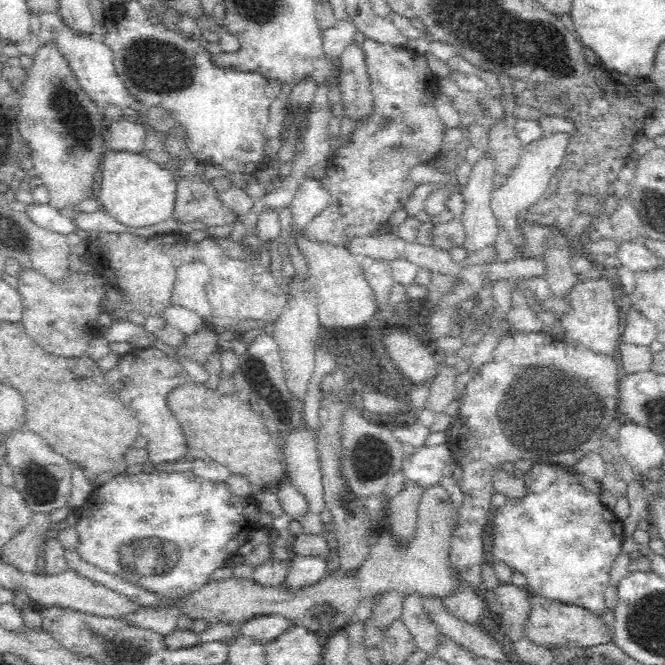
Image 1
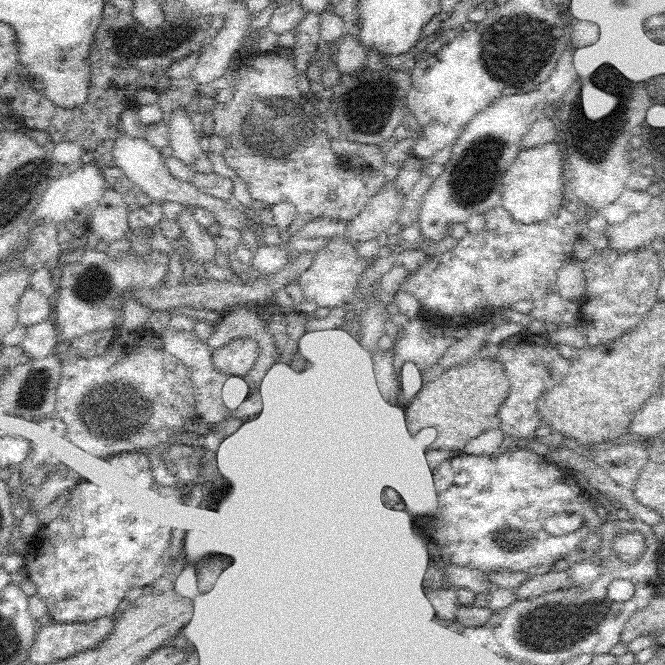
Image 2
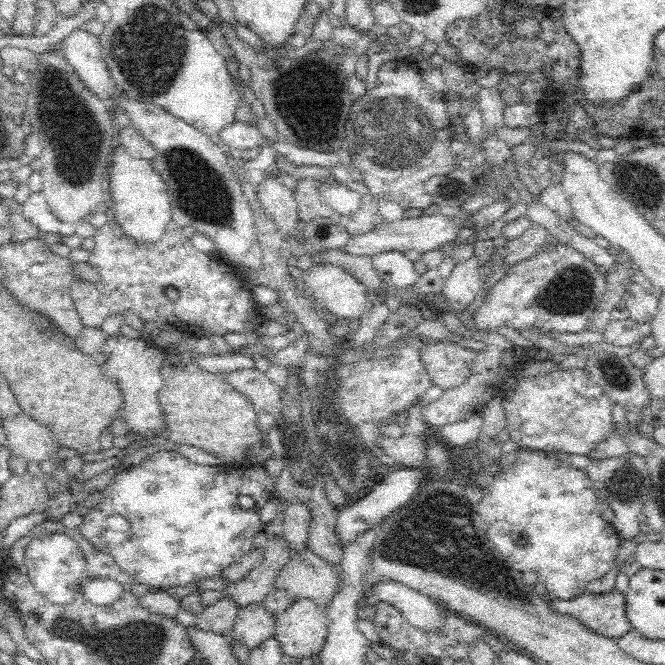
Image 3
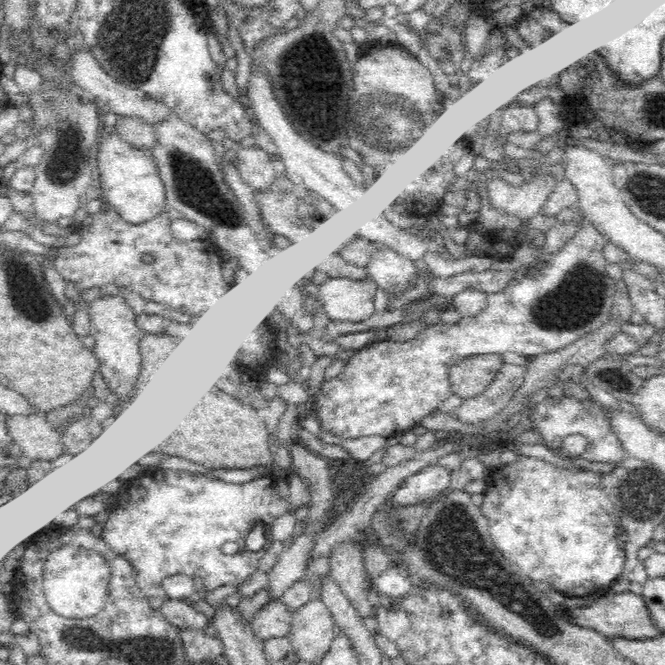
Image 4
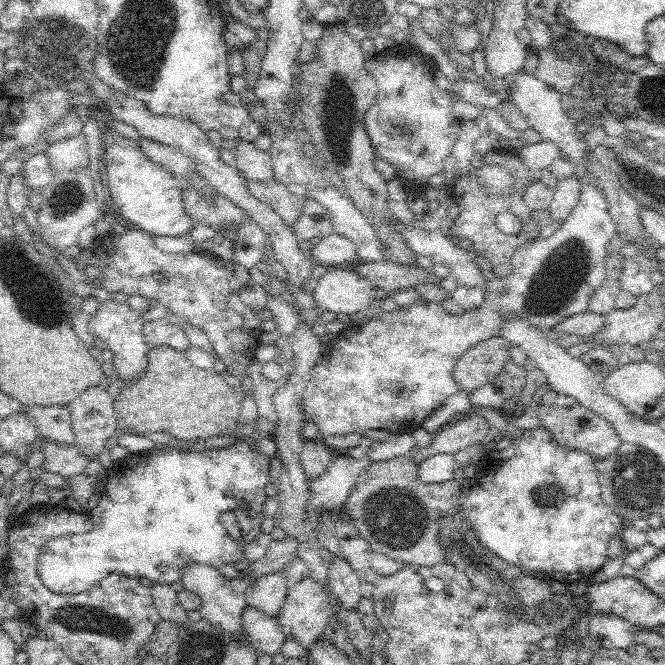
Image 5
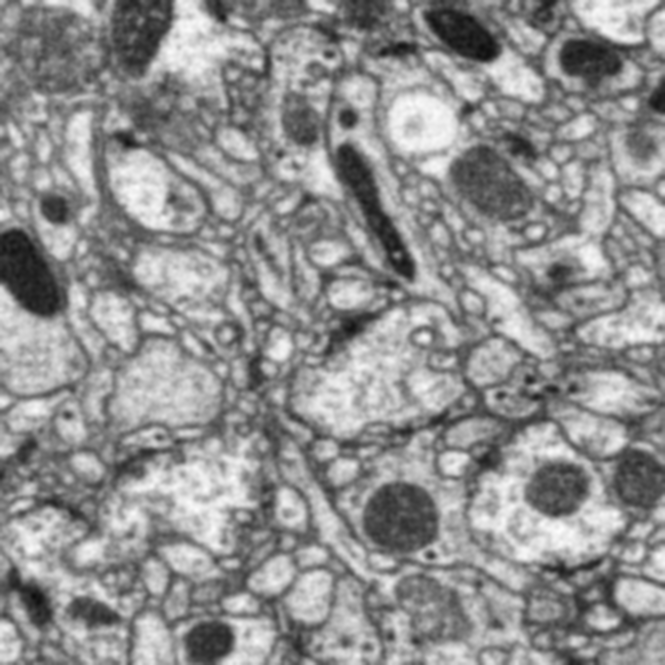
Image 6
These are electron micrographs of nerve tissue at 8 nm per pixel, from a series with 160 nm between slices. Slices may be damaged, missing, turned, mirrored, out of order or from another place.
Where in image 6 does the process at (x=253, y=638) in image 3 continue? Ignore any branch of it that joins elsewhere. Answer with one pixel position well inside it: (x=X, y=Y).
(x=272, y=579)

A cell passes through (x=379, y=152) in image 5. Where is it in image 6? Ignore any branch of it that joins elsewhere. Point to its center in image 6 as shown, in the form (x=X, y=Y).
(x=422, y=123)

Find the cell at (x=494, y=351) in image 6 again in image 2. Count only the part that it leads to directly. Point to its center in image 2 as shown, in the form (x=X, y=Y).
(x=237, y=358)

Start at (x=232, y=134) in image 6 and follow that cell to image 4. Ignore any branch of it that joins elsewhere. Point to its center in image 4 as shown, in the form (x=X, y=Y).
(x=258, y=169)

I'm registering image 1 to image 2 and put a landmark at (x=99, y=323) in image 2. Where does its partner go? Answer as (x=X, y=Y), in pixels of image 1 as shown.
(x=570, y=331)

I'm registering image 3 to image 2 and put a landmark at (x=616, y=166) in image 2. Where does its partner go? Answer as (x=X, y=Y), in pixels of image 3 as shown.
(x=53, y=174)

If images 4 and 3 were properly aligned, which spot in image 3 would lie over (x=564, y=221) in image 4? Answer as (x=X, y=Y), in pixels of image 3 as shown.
(x=553, y=208)

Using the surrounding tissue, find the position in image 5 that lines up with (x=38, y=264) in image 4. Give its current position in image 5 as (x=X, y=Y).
(x=52, y=280)

